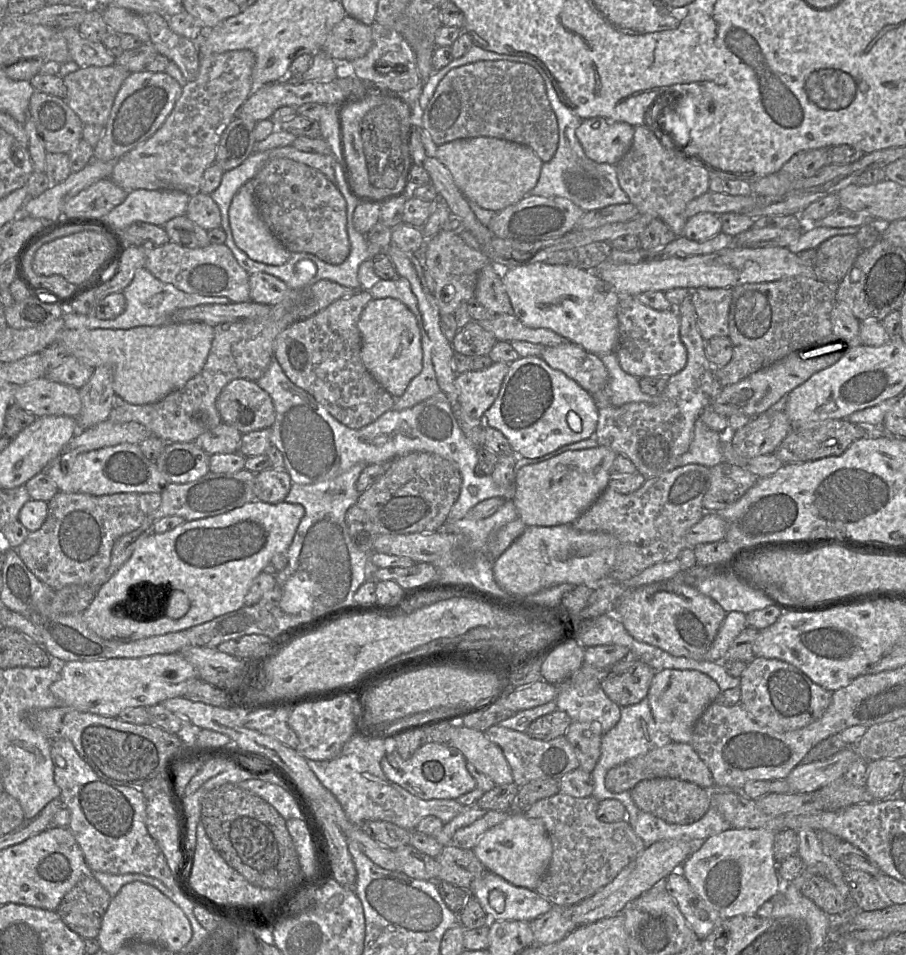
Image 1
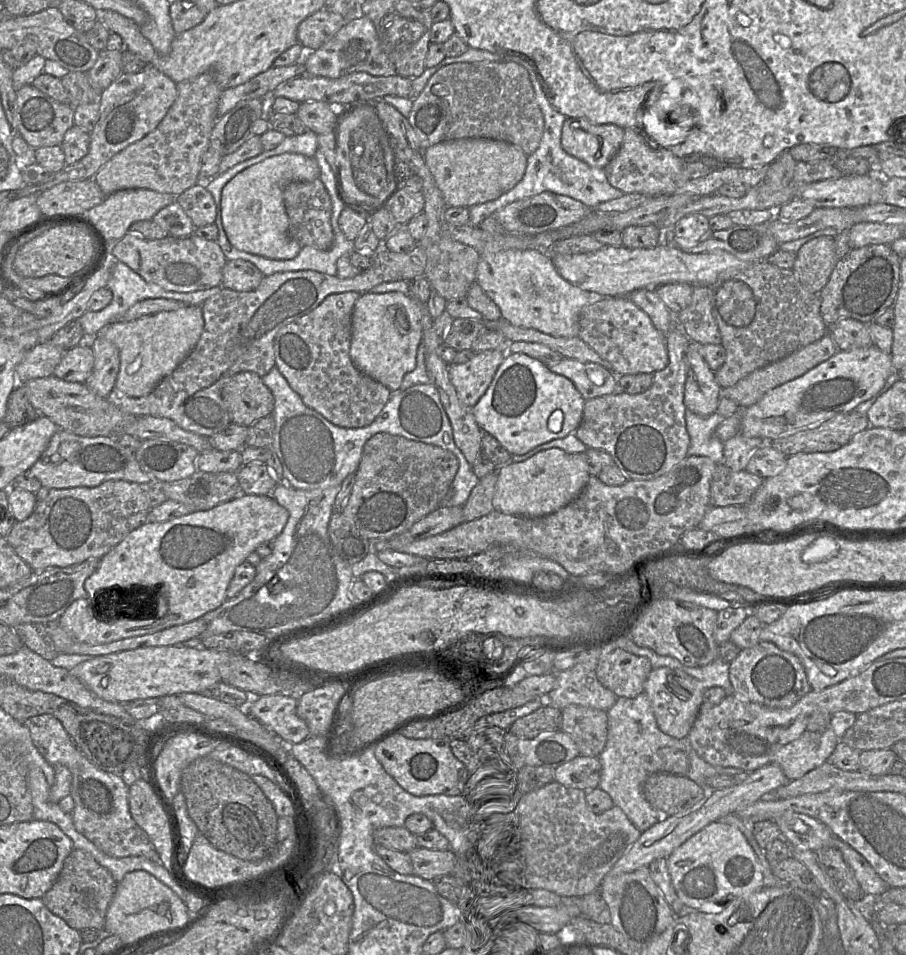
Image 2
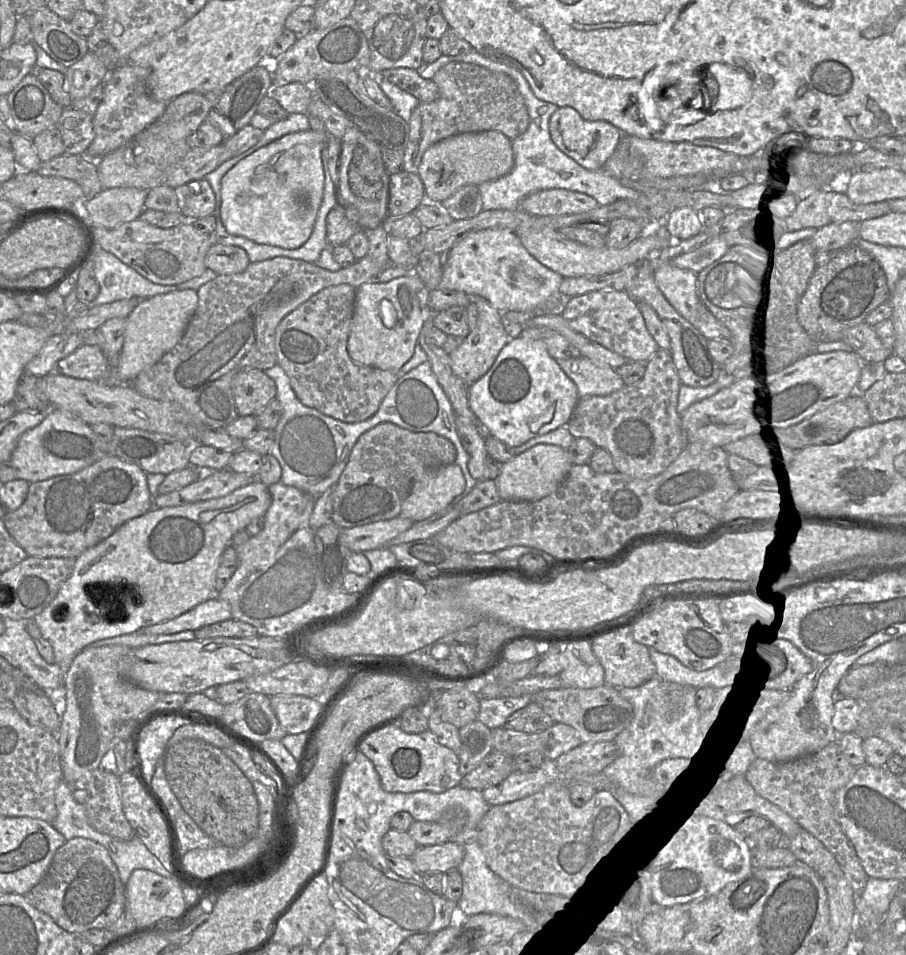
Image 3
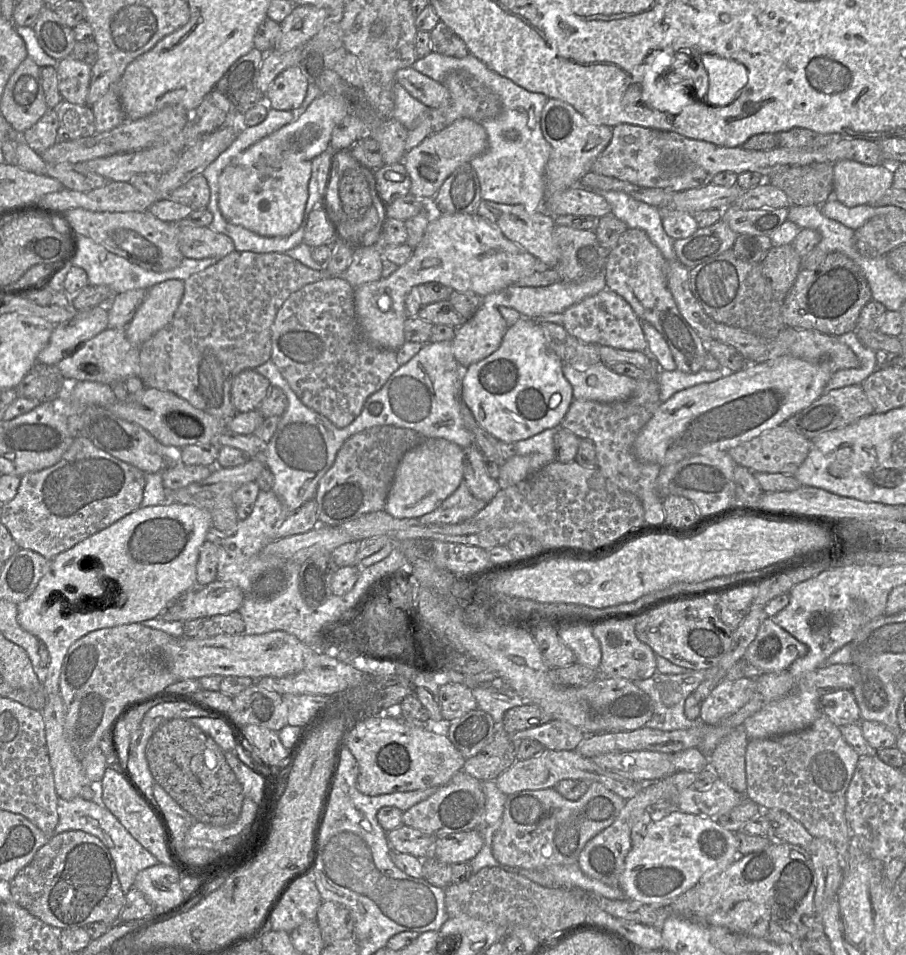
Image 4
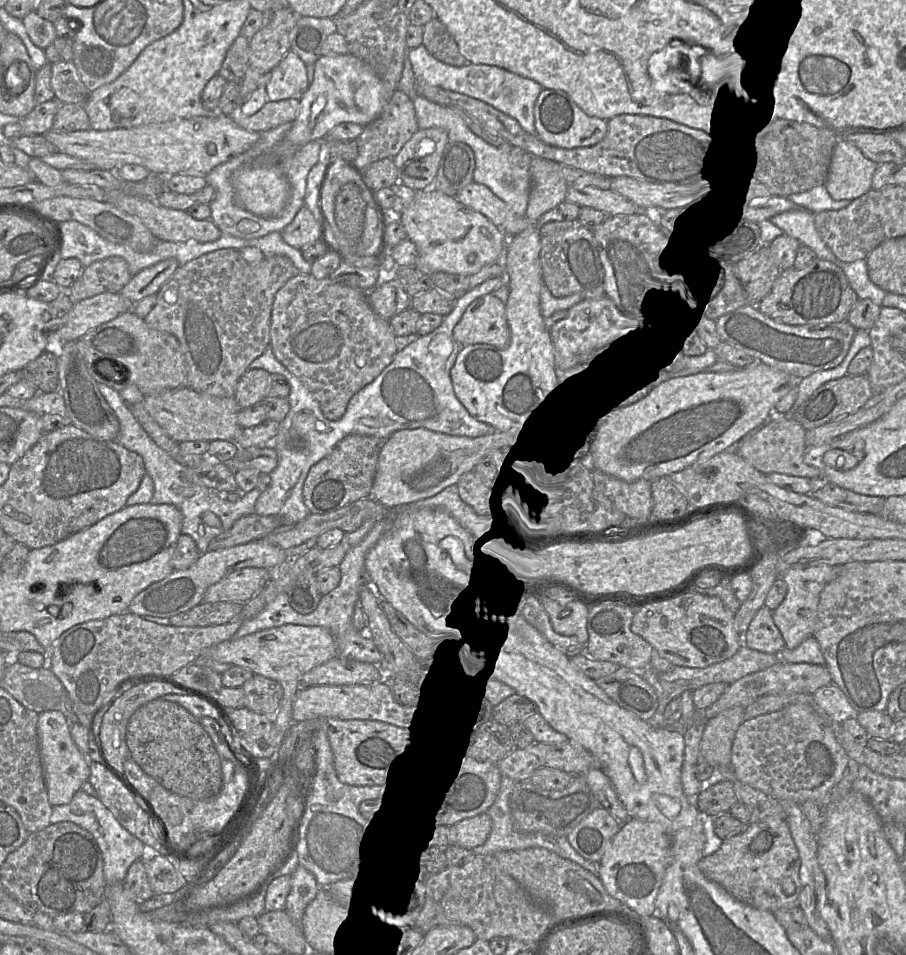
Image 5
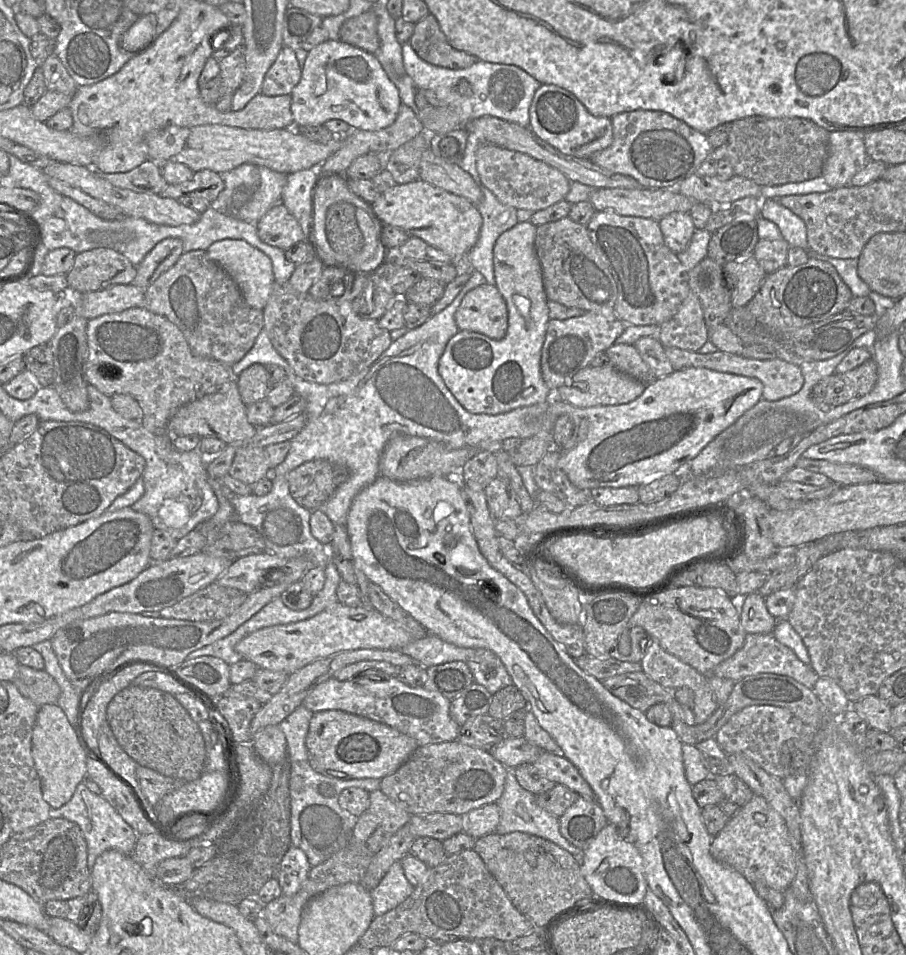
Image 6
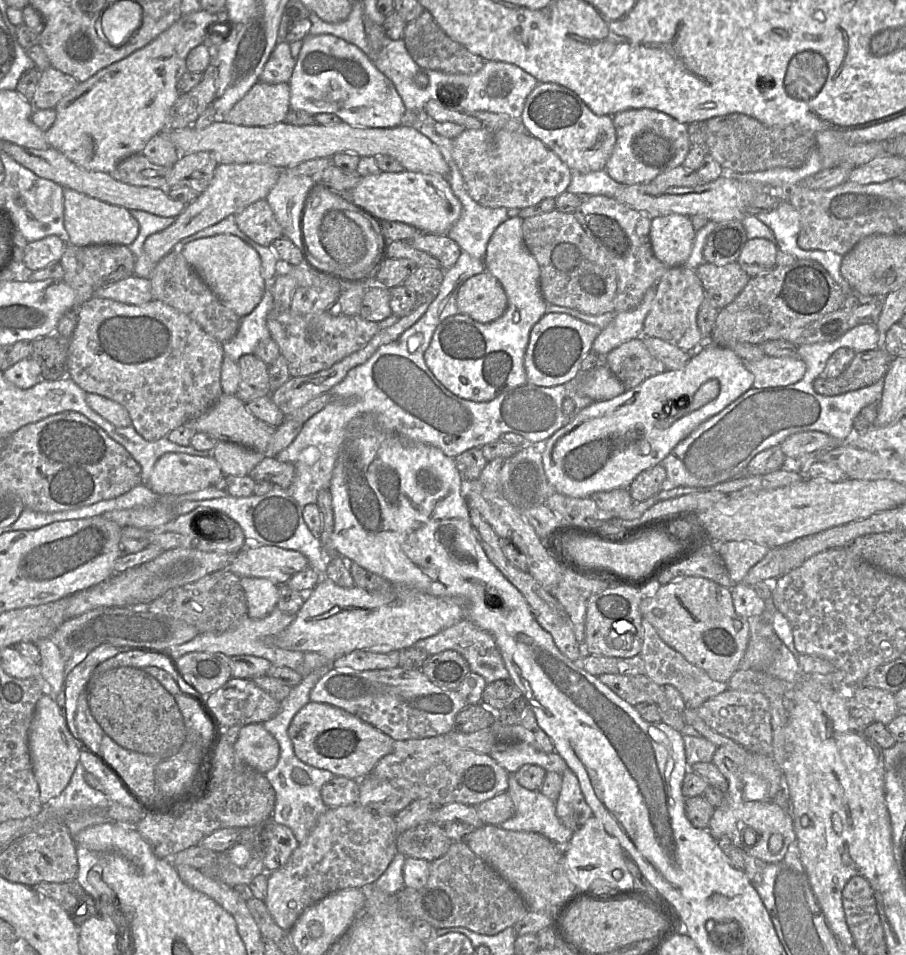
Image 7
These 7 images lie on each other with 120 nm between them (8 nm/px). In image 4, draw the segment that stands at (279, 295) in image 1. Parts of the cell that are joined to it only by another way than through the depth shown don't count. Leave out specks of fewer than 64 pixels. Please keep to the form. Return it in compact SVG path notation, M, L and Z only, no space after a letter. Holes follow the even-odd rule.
M187 221L174 222L179 224L179 249L185 258L217 260L235 251L233 241L210 227L197 227Z

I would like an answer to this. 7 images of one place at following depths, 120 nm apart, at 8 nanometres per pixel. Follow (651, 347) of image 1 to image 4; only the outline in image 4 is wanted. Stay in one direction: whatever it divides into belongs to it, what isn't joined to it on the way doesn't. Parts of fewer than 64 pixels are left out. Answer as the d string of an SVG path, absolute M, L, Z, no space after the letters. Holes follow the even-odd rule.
M608 289L600 291L569 307L562 315L563 326L567 332L585 343L648 353L648 343L643 333L642 321L631 305L616 292Z

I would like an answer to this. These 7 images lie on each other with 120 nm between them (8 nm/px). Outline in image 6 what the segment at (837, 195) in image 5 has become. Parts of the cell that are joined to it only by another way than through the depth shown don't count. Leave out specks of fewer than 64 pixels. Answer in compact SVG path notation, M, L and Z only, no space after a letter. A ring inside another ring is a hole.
M859 130L830 131L829 153L822 177L831 188L849 186L854 175L870 160Z

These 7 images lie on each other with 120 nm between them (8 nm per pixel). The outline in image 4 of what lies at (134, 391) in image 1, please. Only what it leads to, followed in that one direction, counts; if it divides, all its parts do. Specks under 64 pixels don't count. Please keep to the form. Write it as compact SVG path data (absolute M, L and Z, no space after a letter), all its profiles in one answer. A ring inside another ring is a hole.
M168 279L151 287L125 329L129 342L141 347L172 319L184 294L184 281Z

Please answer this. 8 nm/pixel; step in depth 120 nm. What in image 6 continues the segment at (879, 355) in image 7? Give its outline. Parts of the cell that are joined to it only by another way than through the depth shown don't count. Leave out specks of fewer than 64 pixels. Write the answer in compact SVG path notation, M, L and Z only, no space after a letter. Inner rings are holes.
M872 358L846 373L827 376L816 384L811 399L822 410L845 404L868 394L878 380L878 367Z

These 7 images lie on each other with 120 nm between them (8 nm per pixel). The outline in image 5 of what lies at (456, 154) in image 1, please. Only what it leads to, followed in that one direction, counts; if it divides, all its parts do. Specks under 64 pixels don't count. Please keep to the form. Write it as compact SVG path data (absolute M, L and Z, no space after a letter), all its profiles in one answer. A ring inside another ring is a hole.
M442 128L419 129L393 158L400 182L415 192L433 187L449 141Z

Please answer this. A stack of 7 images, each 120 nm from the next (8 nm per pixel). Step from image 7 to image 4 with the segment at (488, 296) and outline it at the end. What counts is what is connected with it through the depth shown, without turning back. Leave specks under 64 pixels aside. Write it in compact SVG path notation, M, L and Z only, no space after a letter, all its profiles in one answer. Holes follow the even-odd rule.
M482 305L460 327L454 328L455 337L452 340L452 351L462 369L485 359L495 352L500 347L507 328L506 320L501 315L499 309L495 306L487 305Z

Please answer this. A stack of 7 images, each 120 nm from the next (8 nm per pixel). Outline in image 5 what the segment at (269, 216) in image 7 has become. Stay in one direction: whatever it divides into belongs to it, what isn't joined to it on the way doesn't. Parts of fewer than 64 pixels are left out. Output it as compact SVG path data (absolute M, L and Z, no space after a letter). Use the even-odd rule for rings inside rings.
M302 207L295 218L281 232L283 240L292 247L304 247L324 239L323 222L315 219L307 207Z

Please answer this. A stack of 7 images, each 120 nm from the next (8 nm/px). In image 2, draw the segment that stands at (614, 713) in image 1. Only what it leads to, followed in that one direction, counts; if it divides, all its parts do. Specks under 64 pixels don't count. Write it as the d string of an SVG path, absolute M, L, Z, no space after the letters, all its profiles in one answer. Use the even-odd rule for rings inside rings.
M581 663L557 672L555 687L546 696L547 703L562 710L575 704L608 711L616 702L616 695L604 687L596 676L596 670Z

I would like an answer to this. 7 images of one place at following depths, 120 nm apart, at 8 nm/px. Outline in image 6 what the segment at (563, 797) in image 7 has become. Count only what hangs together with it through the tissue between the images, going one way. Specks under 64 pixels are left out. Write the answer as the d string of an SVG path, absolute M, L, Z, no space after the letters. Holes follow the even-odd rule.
M583 796L559 817L561 834L580 850L586 850L608 824L601 806Z

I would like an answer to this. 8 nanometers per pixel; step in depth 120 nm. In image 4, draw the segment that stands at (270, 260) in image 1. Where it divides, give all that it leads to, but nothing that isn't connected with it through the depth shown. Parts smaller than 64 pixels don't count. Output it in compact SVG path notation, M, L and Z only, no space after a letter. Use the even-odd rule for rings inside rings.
M321 93L296 121L241 152L218 178L223 217L265 237L286 237L296 232L305 219L312 161L330 149L333 129L348 115L344 97Z

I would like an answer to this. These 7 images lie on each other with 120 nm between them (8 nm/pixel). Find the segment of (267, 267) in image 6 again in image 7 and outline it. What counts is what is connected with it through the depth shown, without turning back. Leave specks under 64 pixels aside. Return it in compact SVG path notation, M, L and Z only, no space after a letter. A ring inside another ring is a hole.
M217 234L190 241L179 250L205 284L228 309L243 317L260 303L265 292L265 279L261 274L258 252L232 234Z

